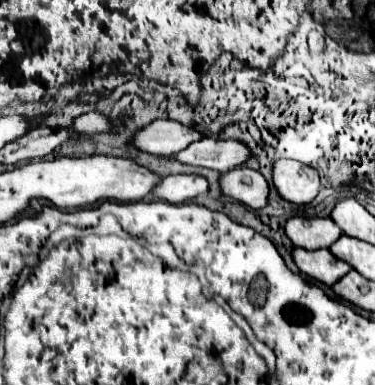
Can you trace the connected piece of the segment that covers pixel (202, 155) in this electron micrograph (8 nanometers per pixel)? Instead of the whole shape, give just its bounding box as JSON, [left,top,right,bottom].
[171,139,251,173]

